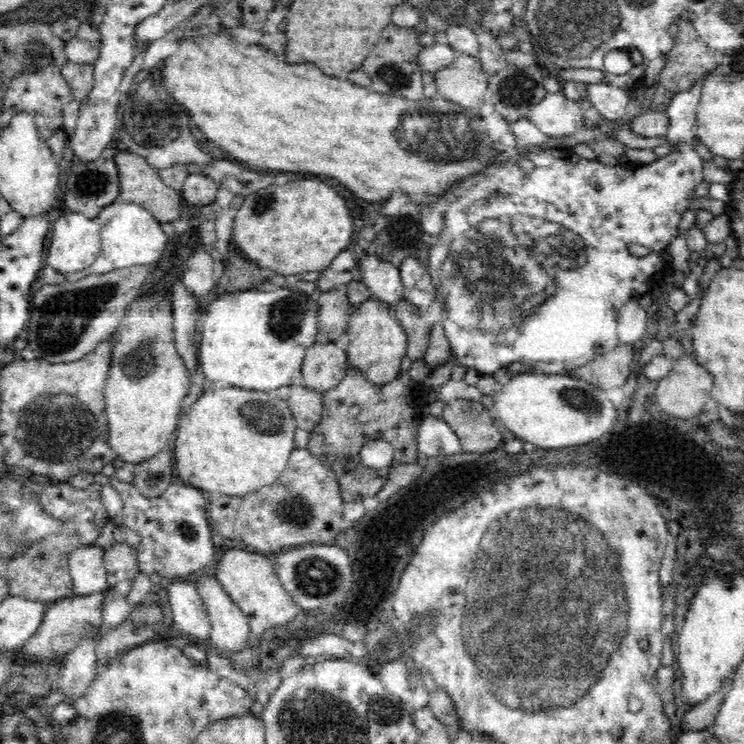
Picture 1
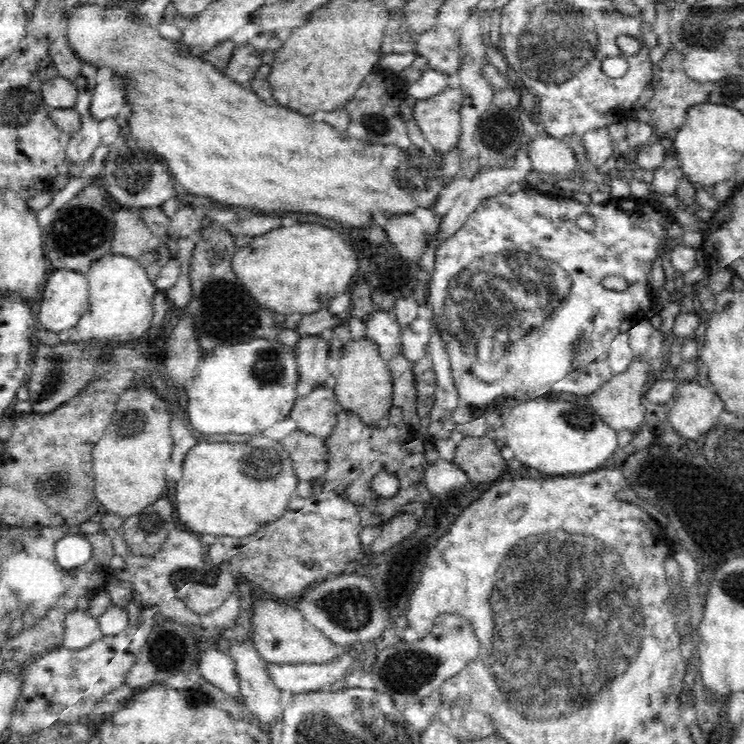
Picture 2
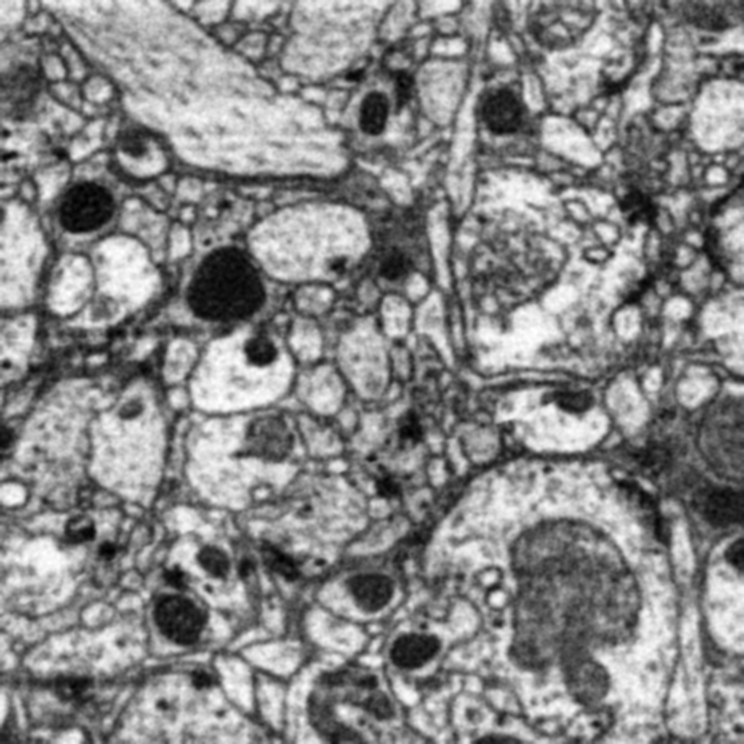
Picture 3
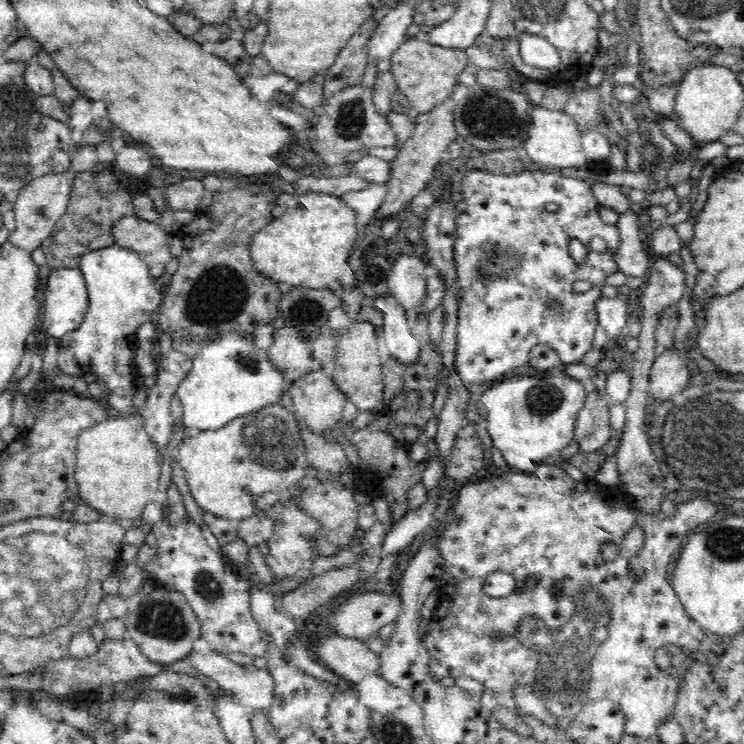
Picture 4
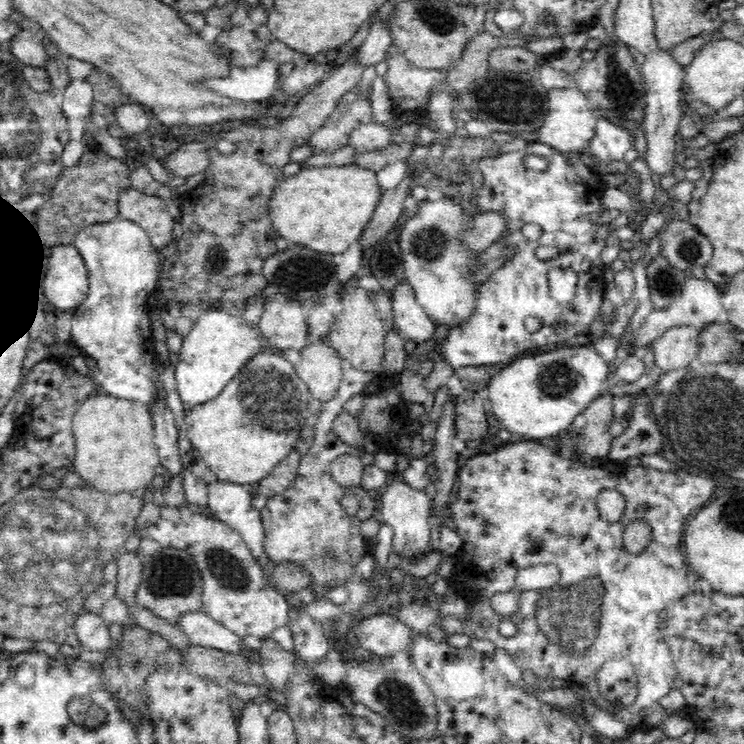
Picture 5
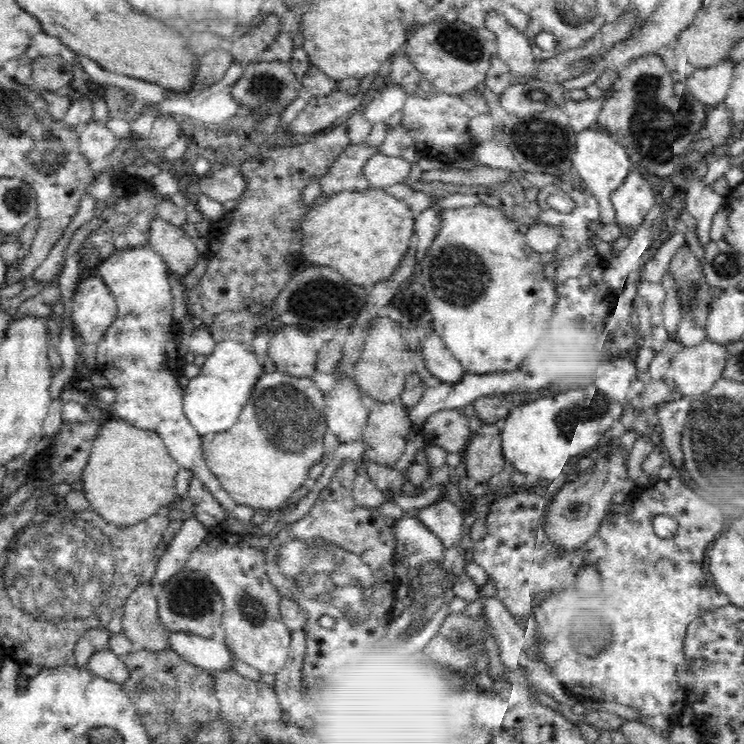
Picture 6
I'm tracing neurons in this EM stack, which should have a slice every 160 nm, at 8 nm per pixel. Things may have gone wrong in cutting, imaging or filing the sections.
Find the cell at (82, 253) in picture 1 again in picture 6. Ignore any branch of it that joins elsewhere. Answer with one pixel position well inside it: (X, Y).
(94, 312)

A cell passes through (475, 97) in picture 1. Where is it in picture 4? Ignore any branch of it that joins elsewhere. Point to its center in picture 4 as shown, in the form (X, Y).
(425, 73)

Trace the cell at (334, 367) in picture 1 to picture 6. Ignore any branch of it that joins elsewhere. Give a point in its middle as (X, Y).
(346, 418)

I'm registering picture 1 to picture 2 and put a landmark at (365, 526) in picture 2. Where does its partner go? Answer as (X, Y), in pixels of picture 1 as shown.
(352, 498)

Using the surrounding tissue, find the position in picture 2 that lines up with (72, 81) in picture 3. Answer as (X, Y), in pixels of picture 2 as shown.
(68, 107)

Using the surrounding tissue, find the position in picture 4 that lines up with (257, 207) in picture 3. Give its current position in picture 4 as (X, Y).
(251, 214)

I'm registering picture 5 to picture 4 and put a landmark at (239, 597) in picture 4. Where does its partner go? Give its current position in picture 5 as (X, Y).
(245, 561)

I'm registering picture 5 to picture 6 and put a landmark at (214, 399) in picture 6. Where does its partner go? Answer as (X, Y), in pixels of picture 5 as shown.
(192, 376)

